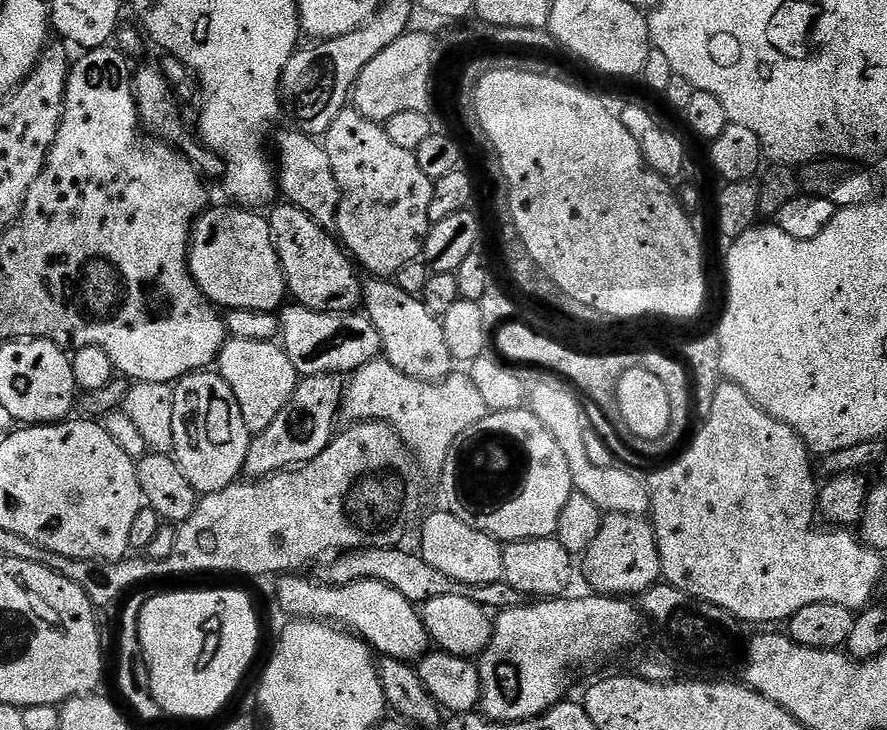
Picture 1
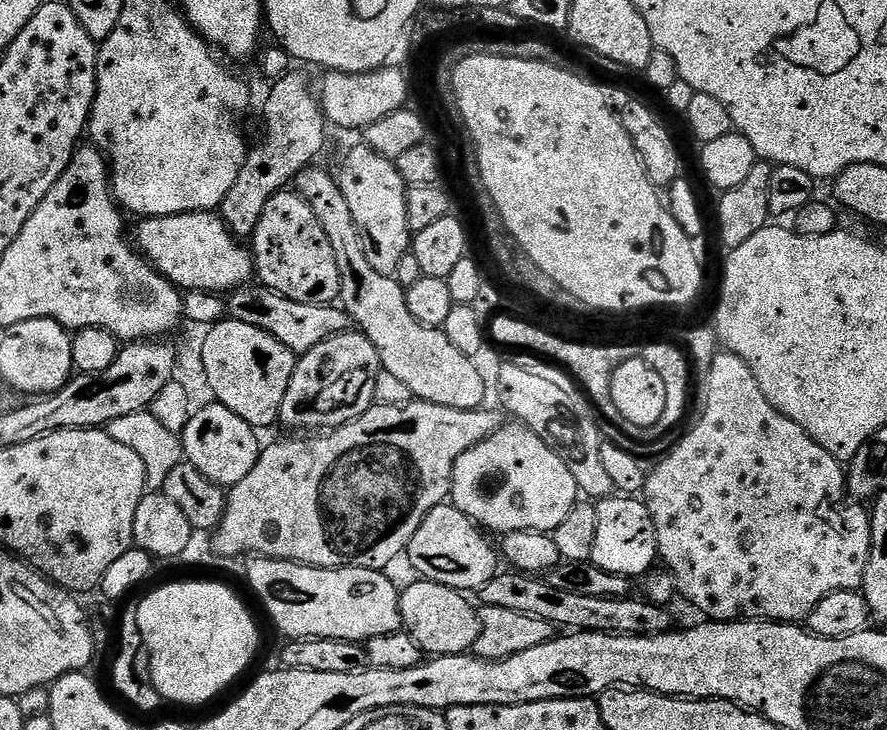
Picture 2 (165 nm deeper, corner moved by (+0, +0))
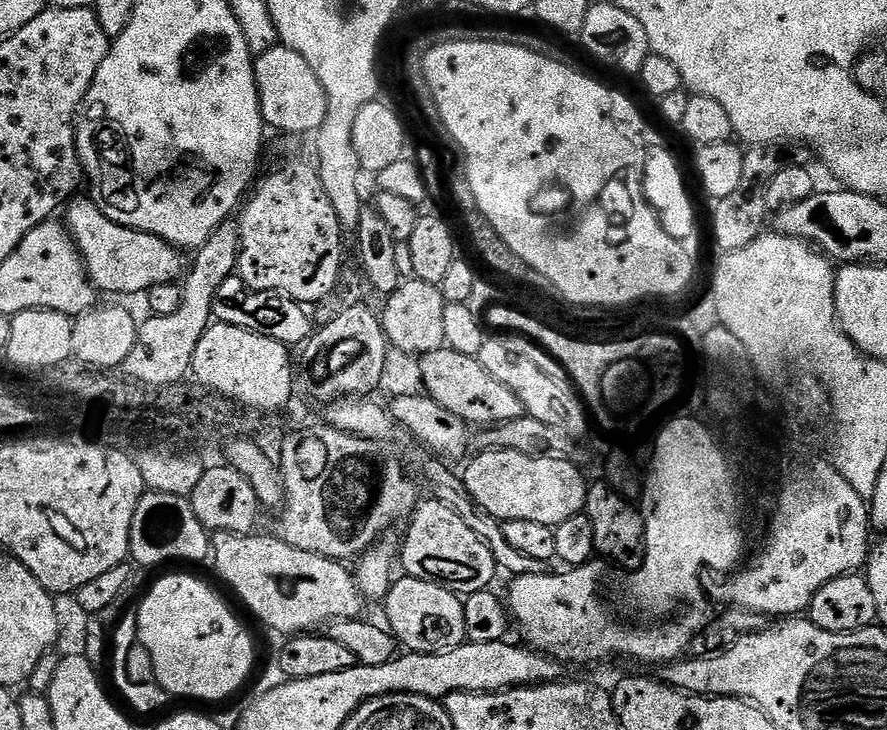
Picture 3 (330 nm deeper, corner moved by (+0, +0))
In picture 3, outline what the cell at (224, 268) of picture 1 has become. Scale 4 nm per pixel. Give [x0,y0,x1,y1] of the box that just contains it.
[66,195,186,294]

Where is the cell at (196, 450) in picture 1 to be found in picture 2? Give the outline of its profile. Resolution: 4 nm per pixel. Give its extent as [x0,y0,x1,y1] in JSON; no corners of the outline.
[182,402,262,490]

